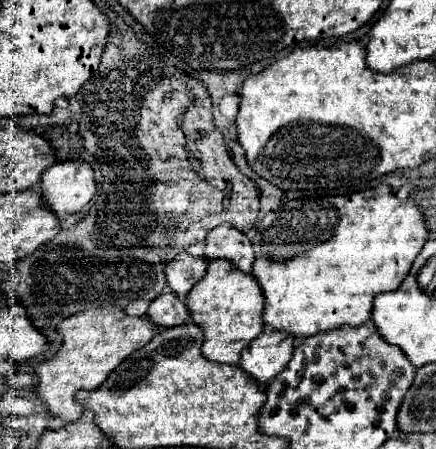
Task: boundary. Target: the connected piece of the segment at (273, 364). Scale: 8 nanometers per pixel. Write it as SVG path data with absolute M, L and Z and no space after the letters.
M262 332L258 338L254 338L240 356L238 366L262 388L266 388L268 380L274 380L282 368L286 368L286 360L290 360L290 352L294 338L282 336L282 332Z

